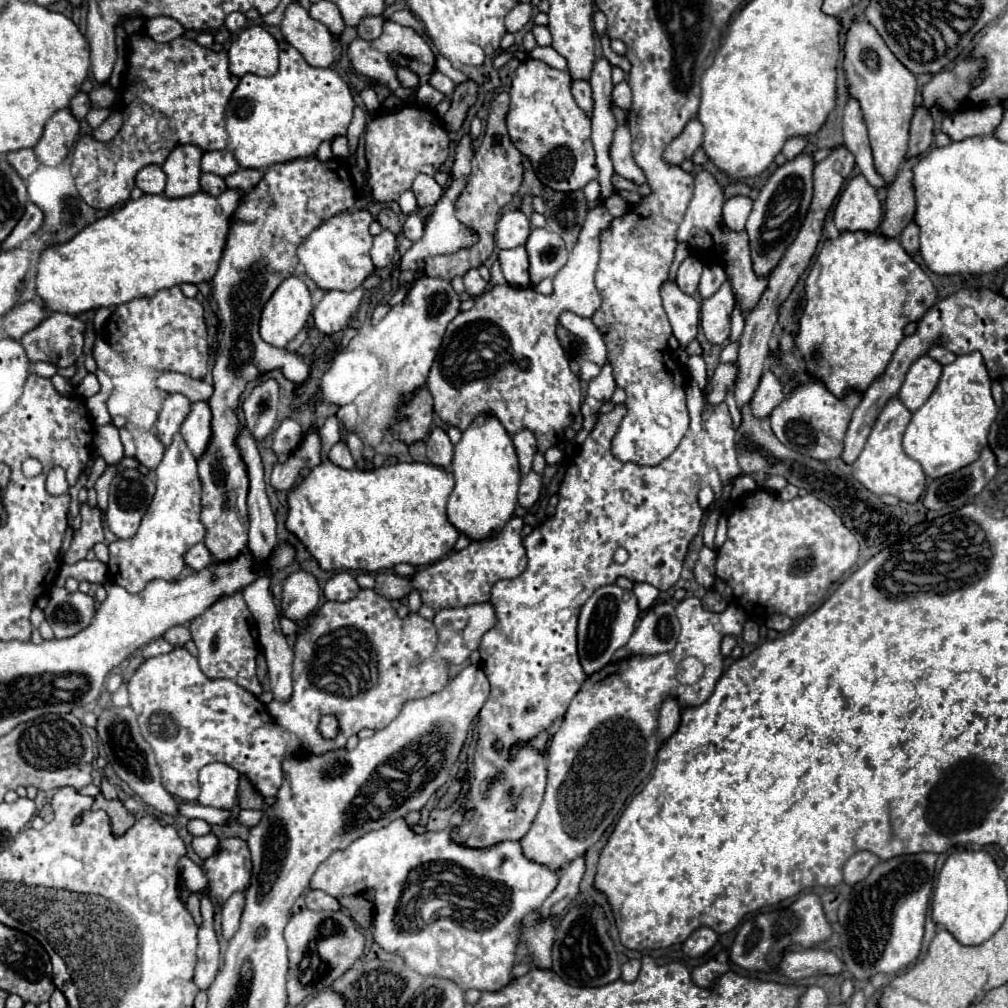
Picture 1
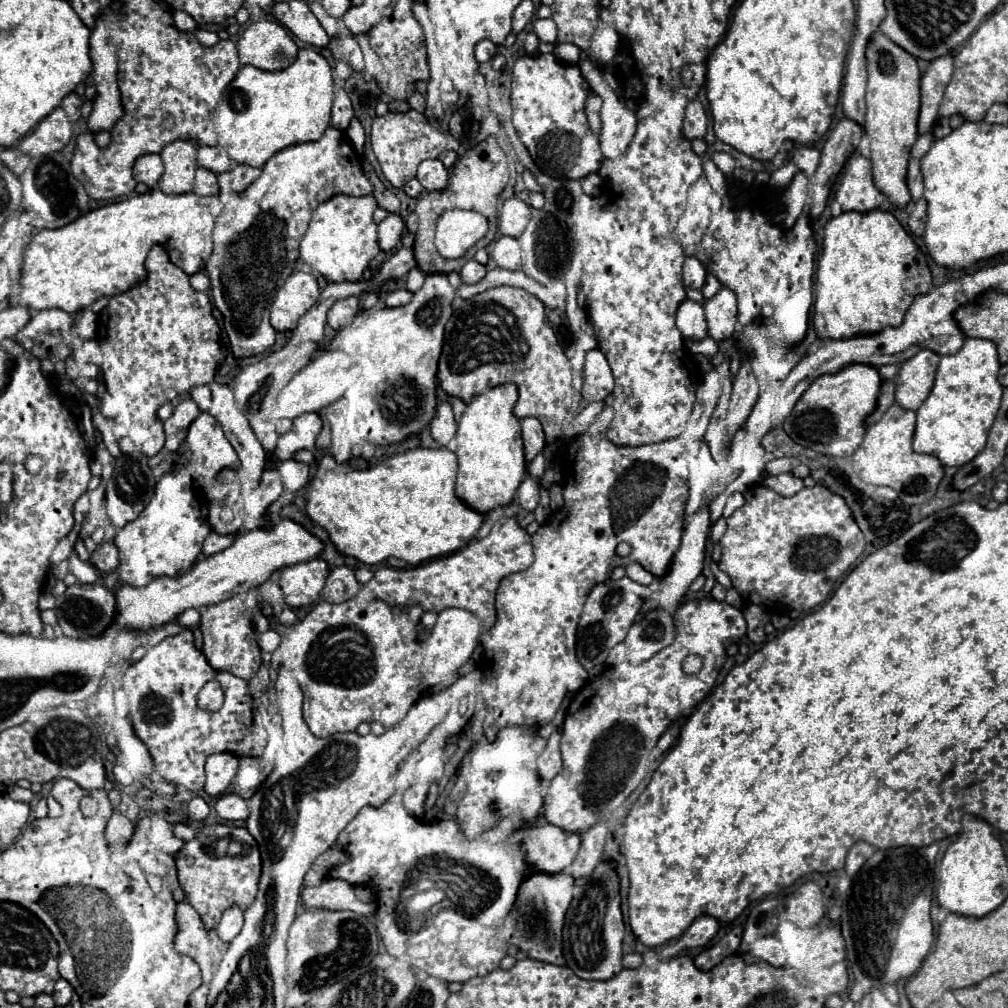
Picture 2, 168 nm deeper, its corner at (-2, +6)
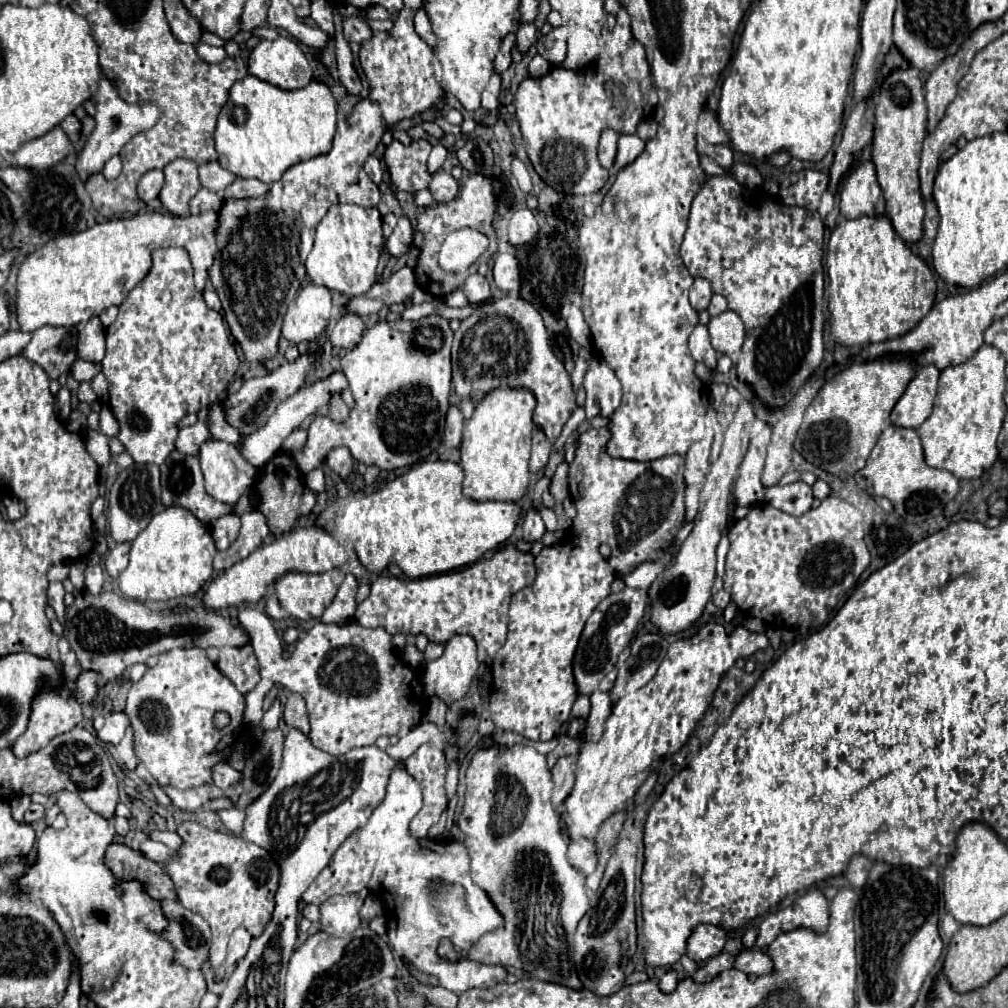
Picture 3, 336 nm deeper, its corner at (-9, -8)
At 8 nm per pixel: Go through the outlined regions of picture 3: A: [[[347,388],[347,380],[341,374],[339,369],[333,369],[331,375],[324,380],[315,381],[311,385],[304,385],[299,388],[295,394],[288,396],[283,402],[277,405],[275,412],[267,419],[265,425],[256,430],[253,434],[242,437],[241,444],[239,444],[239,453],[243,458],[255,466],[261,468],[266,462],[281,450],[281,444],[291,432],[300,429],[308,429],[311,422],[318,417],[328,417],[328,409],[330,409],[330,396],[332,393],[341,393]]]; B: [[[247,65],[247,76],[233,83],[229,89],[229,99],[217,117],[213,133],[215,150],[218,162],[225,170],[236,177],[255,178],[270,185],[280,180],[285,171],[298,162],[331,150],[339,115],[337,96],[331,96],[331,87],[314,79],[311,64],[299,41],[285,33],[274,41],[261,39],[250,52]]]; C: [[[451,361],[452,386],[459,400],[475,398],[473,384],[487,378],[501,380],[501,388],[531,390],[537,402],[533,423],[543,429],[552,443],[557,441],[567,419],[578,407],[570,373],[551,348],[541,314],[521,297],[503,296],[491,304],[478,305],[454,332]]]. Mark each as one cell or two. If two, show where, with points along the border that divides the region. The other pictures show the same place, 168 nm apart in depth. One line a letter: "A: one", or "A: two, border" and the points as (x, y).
A: one
B: two, border (247, 73), (282, 89), (299, 89), (314, 79)
C: one

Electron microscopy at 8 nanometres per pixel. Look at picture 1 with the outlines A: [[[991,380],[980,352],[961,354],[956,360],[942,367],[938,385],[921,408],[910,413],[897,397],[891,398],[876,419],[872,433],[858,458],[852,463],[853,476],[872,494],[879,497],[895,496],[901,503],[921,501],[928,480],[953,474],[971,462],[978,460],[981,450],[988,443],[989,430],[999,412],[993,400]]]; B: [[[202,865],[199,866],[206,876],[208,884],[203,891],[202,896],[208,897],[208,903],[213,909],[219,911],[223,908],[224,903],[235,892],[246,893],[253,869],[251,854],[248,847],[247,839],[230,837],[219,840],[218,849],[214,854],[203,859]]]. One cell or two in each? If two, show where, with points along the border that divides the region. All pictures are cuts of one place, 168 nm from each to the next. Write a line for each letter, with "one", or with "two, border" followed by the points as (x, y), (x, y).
A: two, border (912, 413), (902, 437), (902, 449), (909, 457), (912, 457), (919, 463), (928, 479)
B: one

